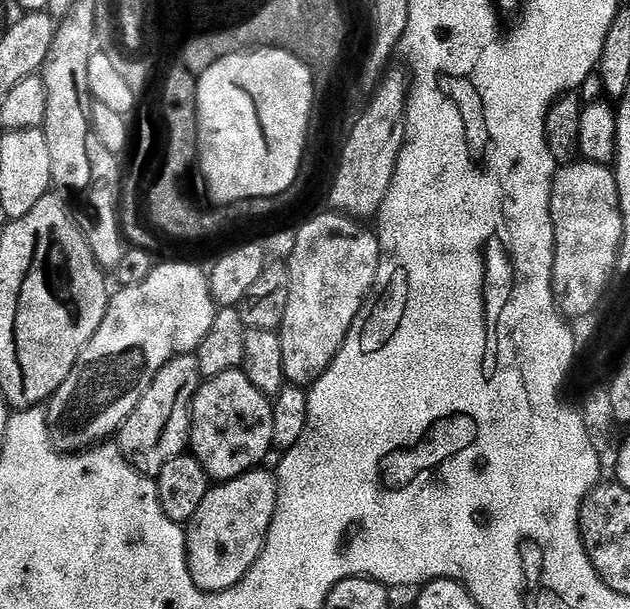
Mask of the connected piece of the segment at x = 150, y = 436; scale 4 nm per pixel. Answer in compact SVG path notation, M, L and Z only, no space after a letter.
M196 354L176 355L151 381L147 393L135 405L131 417L120 424L121 436L115 439L126 461L141 475L155 477L171 461L171 457L186 454L189 430L193 420L193 398L202 385L201 370Z

